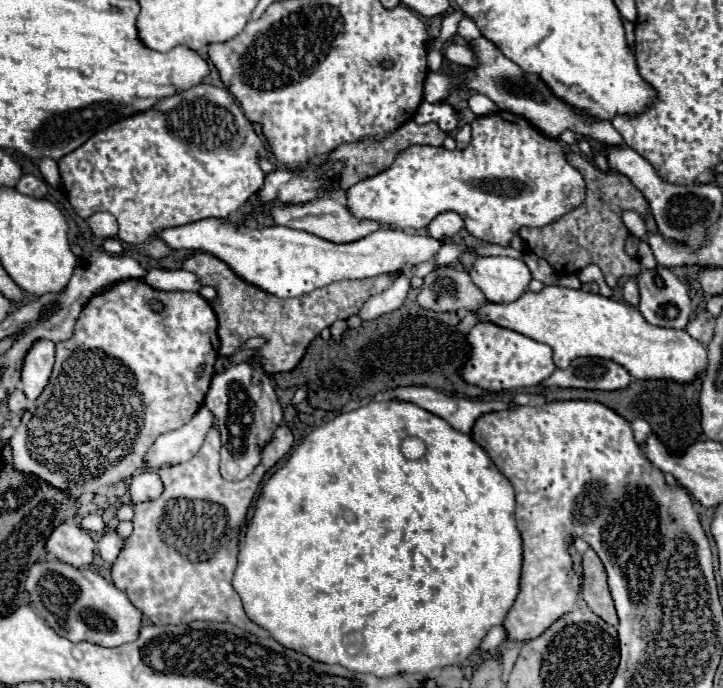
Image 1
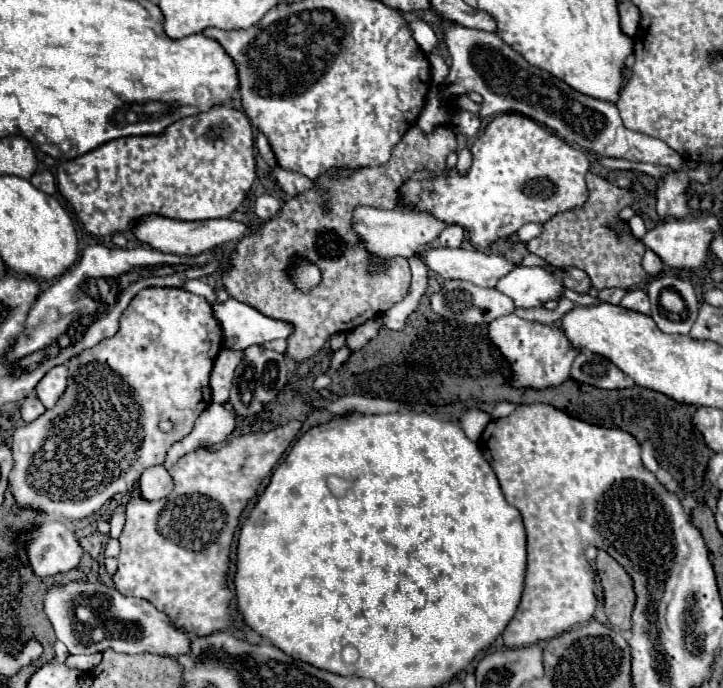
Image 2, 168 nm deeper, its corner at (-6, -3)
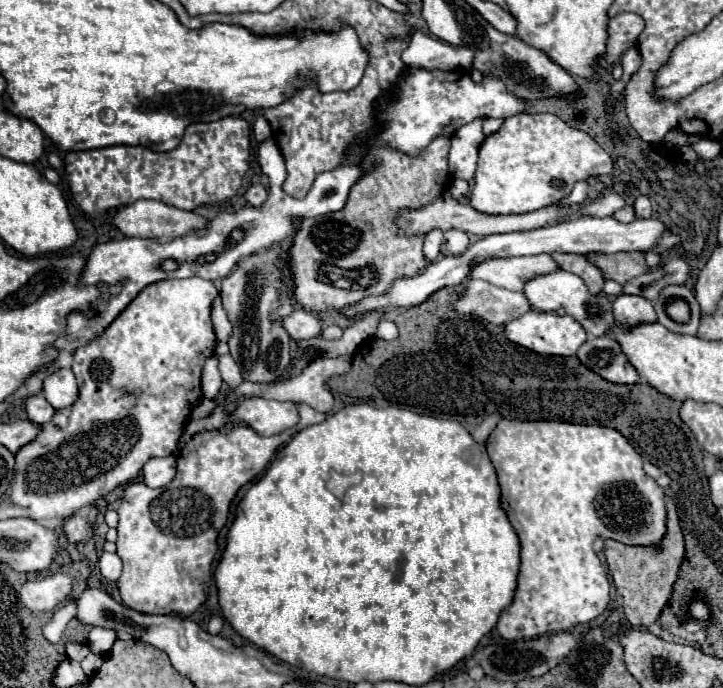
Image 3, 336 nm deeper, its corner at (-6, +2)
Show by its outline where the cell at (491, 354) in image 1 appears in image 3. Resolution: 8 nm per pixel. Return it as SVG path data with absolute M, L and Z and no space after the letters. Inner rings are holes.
M530 310L524 316L504 324L504 336L518 346L524 346L542 356L576 356L576 350L586 342L584 328L568 314L560 316L556 312L536 312Z

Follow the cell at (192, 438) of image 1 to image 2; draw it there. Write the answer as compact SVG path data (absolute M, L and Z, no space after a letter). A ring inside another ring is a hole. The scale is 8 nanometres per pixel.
M212 403L208 409L202 411L202 415L196 419L194 429L178 443L174 443L168 451L164 467L170 469L182 455L198 449L198 447L220 447L236 429L236 415L234 411L228 411L220 403Z

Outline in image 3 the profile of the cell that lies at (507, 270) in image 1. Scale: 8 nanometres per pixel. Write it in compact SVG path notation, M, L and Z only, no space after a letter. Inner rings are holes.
M554 270L550 274L538 274L530 280L526 280L524 284L524 294L530 302L530 306L534 310L548 310L554 312L558 308L562 308L566 314L574 316L588 334L594 336L602 336L612 324L614 324L614 314L612 314L612 298L608 296L592 296L586 288L586 284L582 282L582 278L578 278L576 274L564 272L564 270Z

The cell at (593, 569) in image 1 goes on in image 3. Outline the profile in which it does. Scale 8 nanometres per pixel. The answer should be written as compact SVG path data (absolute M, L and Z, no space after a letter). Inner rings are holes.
M668 502L668 534L660 550L648 550L642 546L624 546L616 540L604 540L604 554L608 570L616 592L620 596L620 608L626 616L626 622L632 626L650 626L658 618L662 606L672 594L672 584L678 574L678 566L684 558L684 538L678 524L678 514L674 502Z

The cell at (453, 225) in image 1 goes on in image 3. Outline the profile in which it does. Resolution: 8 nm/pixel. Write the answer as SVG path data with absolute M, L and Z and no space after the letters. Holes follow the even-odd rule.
M448 230L444 232L444 248L452 254L464 254L468 248L468 234L462 230Z

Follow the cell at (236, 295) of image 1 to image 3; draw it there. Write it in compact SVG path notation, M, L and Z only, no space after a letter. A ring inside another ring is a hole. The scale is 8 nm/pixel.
M436 136L420 154L410 156L396 148L390 148L386 142L380 144L366 162L362 162L362 176L352 186L346 206L340 212L332 212L324 218L302 218L300 228L294 234L294 242L288 250L288 264L292 272L292 284L294 284L294 298L296 302L314 314L326 314L326 312L342 312L348 306L358 304L360 300L368 296L384 294L392 282L400 276L412 276L416 270L426 266L424 254L422 254L422 236L416 238L400 238L396 234L396 212L400 208L420 208L428 202L436 200L448 186L450 186L450 174L448 174L448 148L450 138Z

